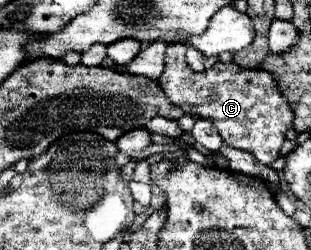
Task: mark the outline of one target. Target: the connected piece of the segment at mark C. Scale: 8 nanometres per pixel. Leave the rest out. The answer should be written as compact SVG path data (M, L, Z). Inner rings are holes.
M168 44L164 72L158 84L168 100L184 114L212 120L222 140L232 148L252 152L266 166L272 166L280 158L280 148L288 128L292 128L294 112L270 72L262 68L240 68L234 62L216 62L206 72L194 72L186 64L186 44Z

